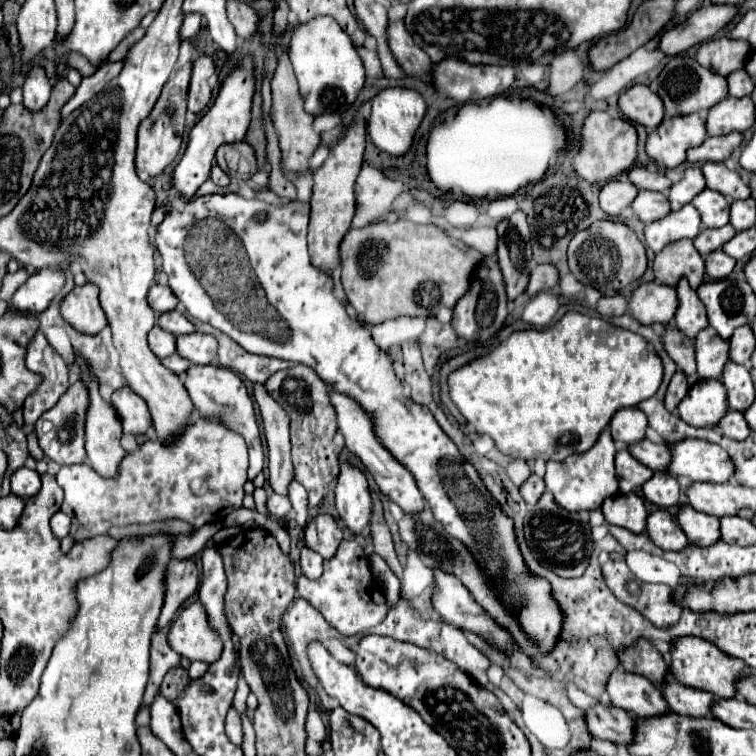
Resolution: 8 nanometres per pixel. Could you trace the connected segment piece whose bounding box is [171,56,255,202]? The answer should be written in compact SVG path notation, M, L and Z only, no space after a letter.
M243 56L239 60L239 66L229 74L229 78L221 84L221 90L215 98L215 104L205 112L205 116L195 124L195 128L189 134L189 144L187 150L181 158L181 162L175 166L171 182L177 190L177 196L183 198L185 202L195 198L195 192L199 186L209 178L211 164L215 160L215 152L221 144L227 142L239 142L245 138L249 122L251 122L251 98L255 92L255 76L253 76L253 58Z

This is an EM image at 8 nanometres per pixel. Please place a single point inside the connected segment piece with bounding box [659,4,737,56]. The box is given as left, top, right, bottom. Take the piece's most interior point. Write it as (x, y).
(702, 25)

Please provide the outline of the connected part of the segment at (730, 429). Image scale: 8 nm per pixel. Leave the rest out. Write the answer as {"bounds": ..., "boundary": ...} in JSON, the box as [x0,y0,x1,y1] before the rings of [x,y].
{"bounds":[719,410,751,442],"boundary":[[[735,410],[727,412],[727,418],[723,418],[723,422],[719,424],[719,430],[727,438],[733,438],[733,440],[739,440],[739,442],[745,440],[749,436],[749,432],[751,432],[745,416],[741,412],[735,412]]]}

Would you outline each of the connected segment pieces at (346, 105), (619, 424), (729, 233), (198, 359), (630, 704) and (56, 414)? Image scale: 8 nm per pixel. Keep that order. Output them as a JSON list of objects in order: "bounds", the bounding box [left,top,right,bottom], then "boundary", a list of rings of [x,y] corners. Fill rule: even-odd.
[{"bounds":[289,16,365,116],"boundary":[[[319,16],[295,28],[291,32],[289,54],[297,74],[299,90],[305,98],[307,112],[315,116],[329,112],[345,114],[353,106],[365,84],[365,68],[351,38],[341,30],[341,26],[333,18]]]},{"bounds":[611,408,647,446],"boundary":[[[639,408],[631,410],[619,410],[615,418],[611,420],[611,434],[615,442],[623,442],[621,446],[631,446],[635,442],[641,442],[645,438],[645,428],[647,428],[647,418]]]},{"bounds":[693,224,737,258],"boundary":[[[727,224],[727,226],[723,226],[723,228],[713,228],[713,230],[703,228],[703,230],[699,232],[699,238],[693,240],[693,244],[695,244],[695,248],[699,250],[699,254],[705,258],[705,256],[711,254],[713,250],[717,250],[717,248],[721,248],[725,242],[729,242],[735,234],[737,234],[737,232],[735,232],[735,228],[733,228],[731,224]]]},{"bounds":[177,334,217,364],"boundary":[[[183,334],[177,336],[177,352],[191,364],[211,364],[217,356],[217,340],[209,334]]]},{"bounds":[607,670,669,718],"boundary":[[[615,670],[609,678],[607,692],[615,706],[633,712],[637,718],[663,716],[669,712],[669,704],[659,686],[637,674],[625,674]]]},{"bounds":[35,380,89,466],"boundary":[[[77,380],[67,394],[63,394],[63,398],[51,408],[47,410],[47,414],[43,414],[39,418],[39,422],[35,424],[35,432],[39,438],[39,446],[45,452],[45,458],[61,464],[61,466],[73,466],[73,464],[83,464],[87,460],[85,454],[85,414],[87,414],[87,406],[89,406],[89,394],[87,394],[87,386],[83,380]],[[43,422],[49,422],[51,428],[43,430]]]}]

